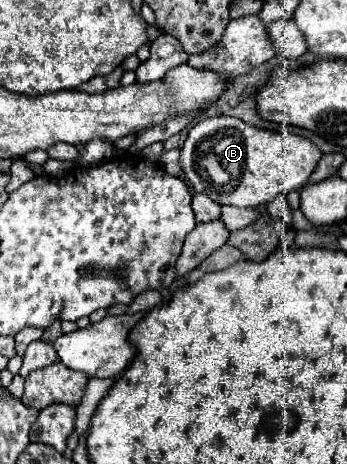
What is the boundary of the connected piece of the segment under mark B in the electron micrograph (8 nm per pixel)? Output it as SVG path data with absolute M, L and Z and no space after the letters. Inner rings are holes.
M217 116L217 118L201 120L191 128L181 148L181 168L185 180L189 182L189 186L193 186L193 192L207 194L217 204L247 208L247 206L267 204L279 194L301 190L309 180L311 172L315 170L321 156L323 156L321 150L311 140L291 133L288 127L284 128L284 132L269 132L269 130L259 130L255 126L249 126L239 118Z

